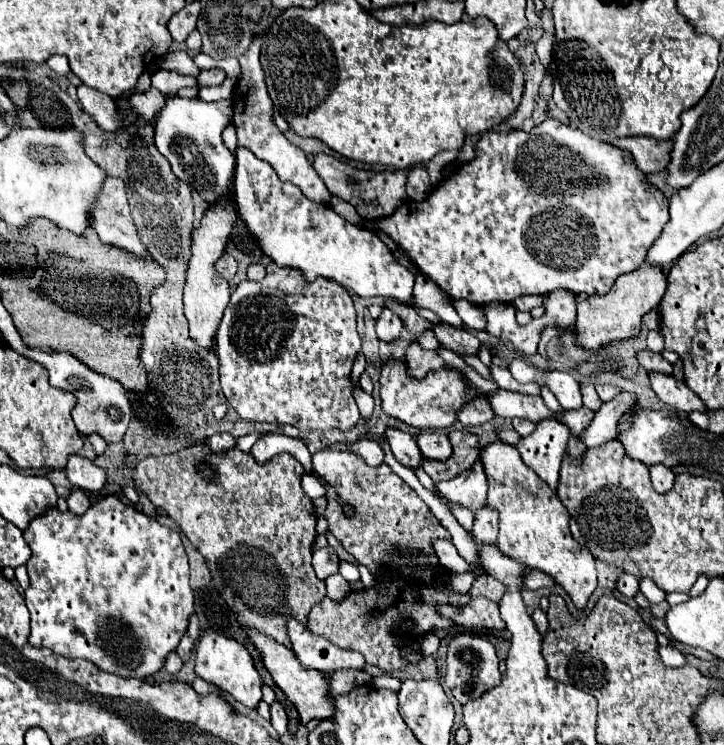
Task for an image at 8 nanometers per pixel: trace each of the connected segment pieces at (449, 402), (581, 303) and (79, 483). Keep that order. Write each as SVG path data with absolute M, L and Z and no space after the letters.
M403 362L383 364L381 372L381 408L387 416L397 418L415 428L447 428L457 420L457 412L475 398L473 388L467 384L461 372L457 370L439 370L429 372L423 380L413 380L407 376Z
M641 264L637 270L623 274L615 280L613 288L605 296L575 296L577 320L575 320L575 344L589 352L599 352L603 346L639 336L641 318L655 306L659 306L667 290L667 278L661 268Z
M71 456L67 460L67 468L65 468L65 474L69 478L69 482L75 486L75 488L81 488L85 492L97 492L103 488L107 476L105 476L105 470L95 466L89 458L83 458L83 456Z

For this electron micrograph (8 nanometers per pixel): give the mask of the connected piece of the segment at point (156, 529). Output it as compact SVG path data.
M105 496L101 498L97 504L93 504L83 516L75 516L73 512L59 512L57 508L47 510L47 514L31 520L27 532L23 532L33 556L27 562L27 570L29 570L29 578L31 578L31 586L25 590L25 604L29 608L31 614L31 632L27 636L31 646L37 648L49 648L65 658L83 658L89 660L93 664L97 664L101 670L109 672L109 674L119 674L123 678L137 678L137 680L145 680L149 676L153 676L155 672L159 672L165 664L165 658L169 652L173 652L179 644L179 640L183 638L187 626L189 626L189 616L195 614L195 602L193 602L193 590L189 586L189 564L187 564L187 552L181 544L179 532L161 526L157 520L145 516L143 512L135 510L133 506L127 506L121 502L121 498L117 496Z

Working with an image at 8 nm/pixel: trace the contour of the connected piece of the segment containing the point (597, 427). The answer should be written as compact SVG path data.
M619 394L609 402L603 402L601 408L595 412L595 418L591 422L591 426L587 428L587 432L583 434L583 442L587 444L587 448L591 446L601 446L605 442L611 440L611 432L615 432L617 426L617 418L619 414L633 406L637 400L635 394Z

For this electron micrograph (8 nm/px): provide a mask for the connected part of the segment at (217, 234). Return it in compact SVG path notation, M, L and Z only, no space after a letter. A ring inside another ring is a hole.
M229 194L227 198L221 198L215 204L207 206L205 216L201 220L201 226L195 228L195 232L193 232L193 258L191 258L189 272L187 272L183 302L185 302L185 316L189 320L191 338L207 350L211 350L211 346L213 346L215 332L217 332L219 322L223 318L223 310L229 302L229 284L225 278L221 278L215 272L215 260L219 256L223 256L235 224L237 224L237 212L233 208L233 200Z

